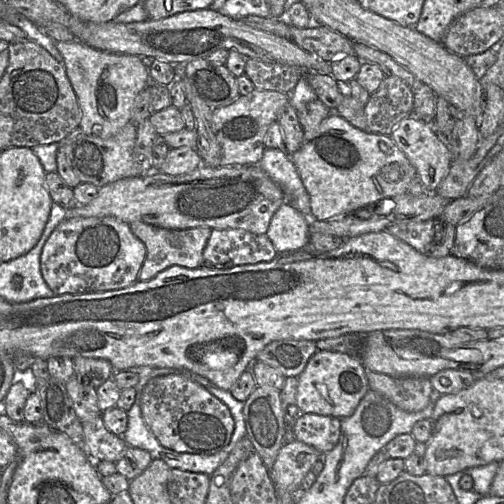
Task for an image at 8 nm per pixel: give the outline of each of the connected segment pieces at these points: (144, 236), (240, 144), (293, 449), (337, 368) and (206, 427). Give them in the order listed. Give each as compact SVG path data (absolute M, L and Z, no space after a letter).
M141 221L132 222L129 225L132 233L143 242L146 248L146 257L139 272L138 280L148 281L172 265L186 268L197 268L202 265L203 251L210 237L211 228L166 229Z
M254 89L248 95L240 95L233 103L214 109L214 132L222 148L219 167L228 165L258 165L265 150L264 138L269 126L279 119L290 94Z
M296 439L286 441L269 470L277 492L300 493L300 485L322 454L314 447Z
M317 350L297 378L297 406L301 413L349 417L370 389L362 361L337 351Z
M178 374L151 378L143 388L140 410L157 441L176 452L215 454L229 443L234 430L228 407L205 387Z

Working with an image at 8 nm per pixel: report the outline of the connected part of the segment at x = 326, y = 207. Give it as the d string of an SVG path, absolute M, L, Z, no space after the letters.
M333 111L314 131L304 131L305 137L299 150L290 155L295 164L302 182L310 196L311 214L310 218L325 221L346 214L354 214L366 208L371 208L384 199L392 199L398 195L408 193L411 181L417 177L417 171L406 155L397 147L391 136L381 135L373 132L362 131L351 125L346 119Z

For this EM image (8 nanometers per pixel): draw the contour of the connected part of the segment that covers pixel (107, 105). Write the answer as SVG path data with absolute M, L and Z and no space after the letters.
M78 40L55 41L63 57L67 77L81 109L79 129L100 138L109 138L131 121L132 108L140 92L149 85L149 71L142 58L92 48Z

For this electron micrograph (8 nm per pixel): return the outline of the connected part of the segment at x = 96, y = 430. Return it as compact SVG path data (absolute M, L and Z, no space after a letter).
M102 416L81 422L84 434L85 452L94 462L115 463L124 453L127 444L122 436L110 432L103 423Z

